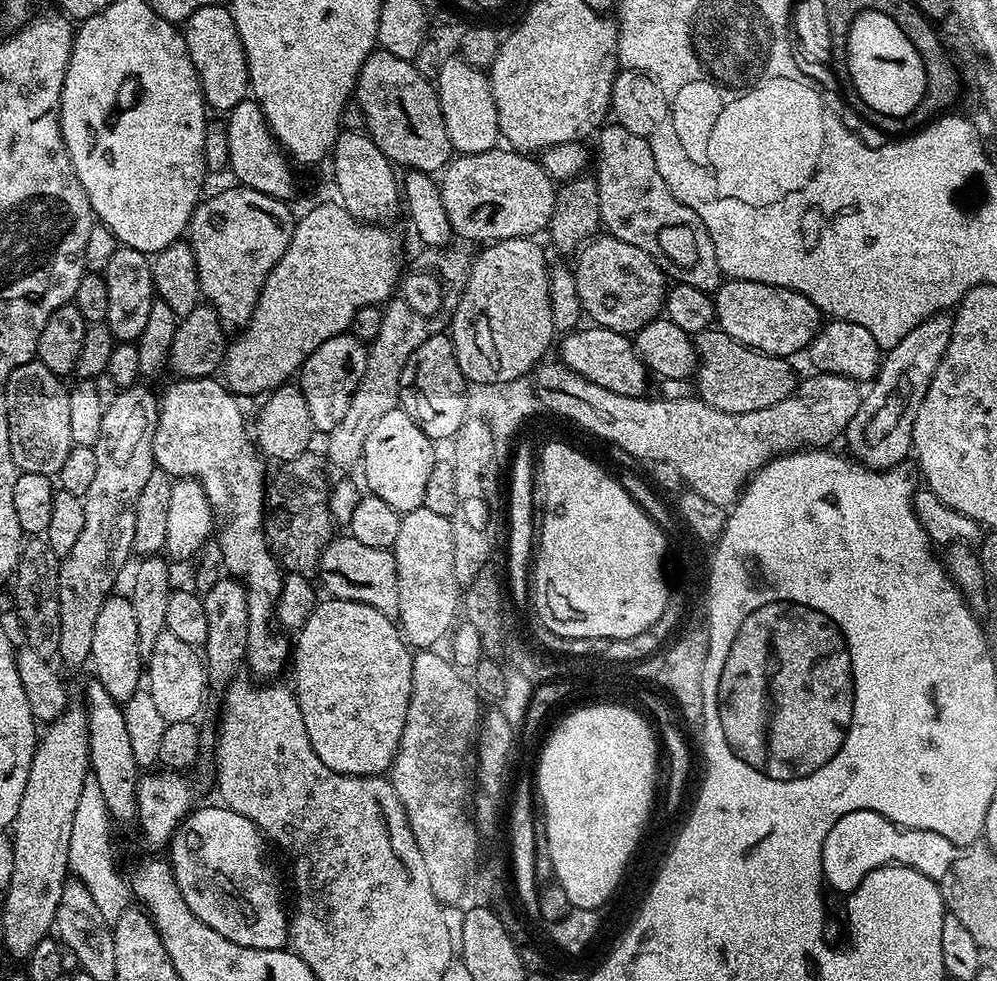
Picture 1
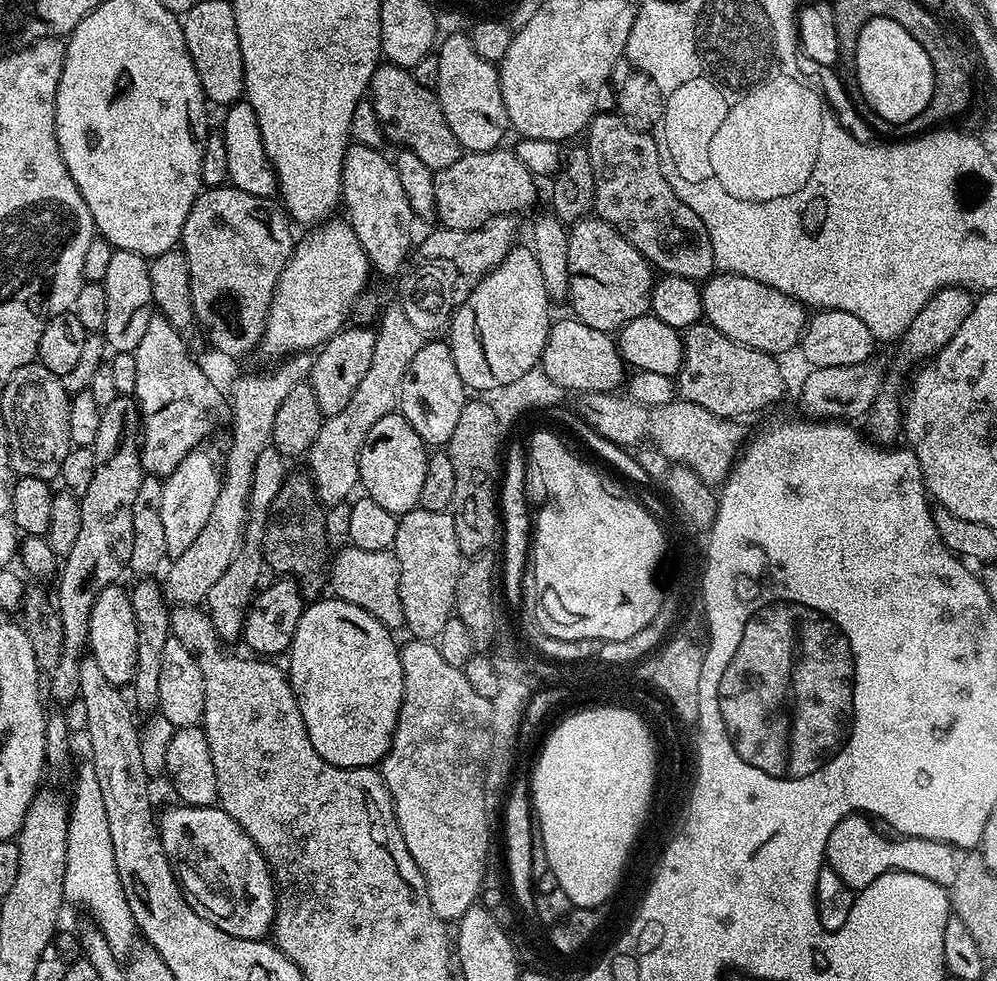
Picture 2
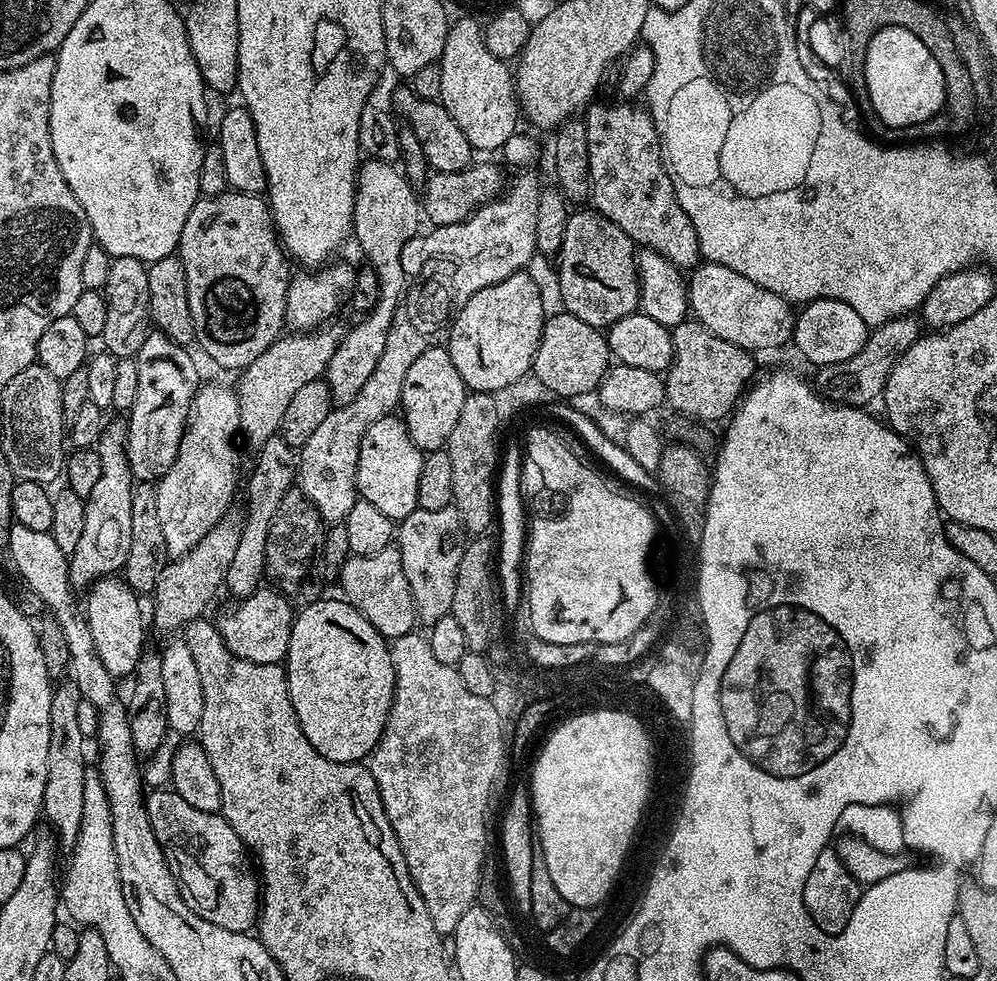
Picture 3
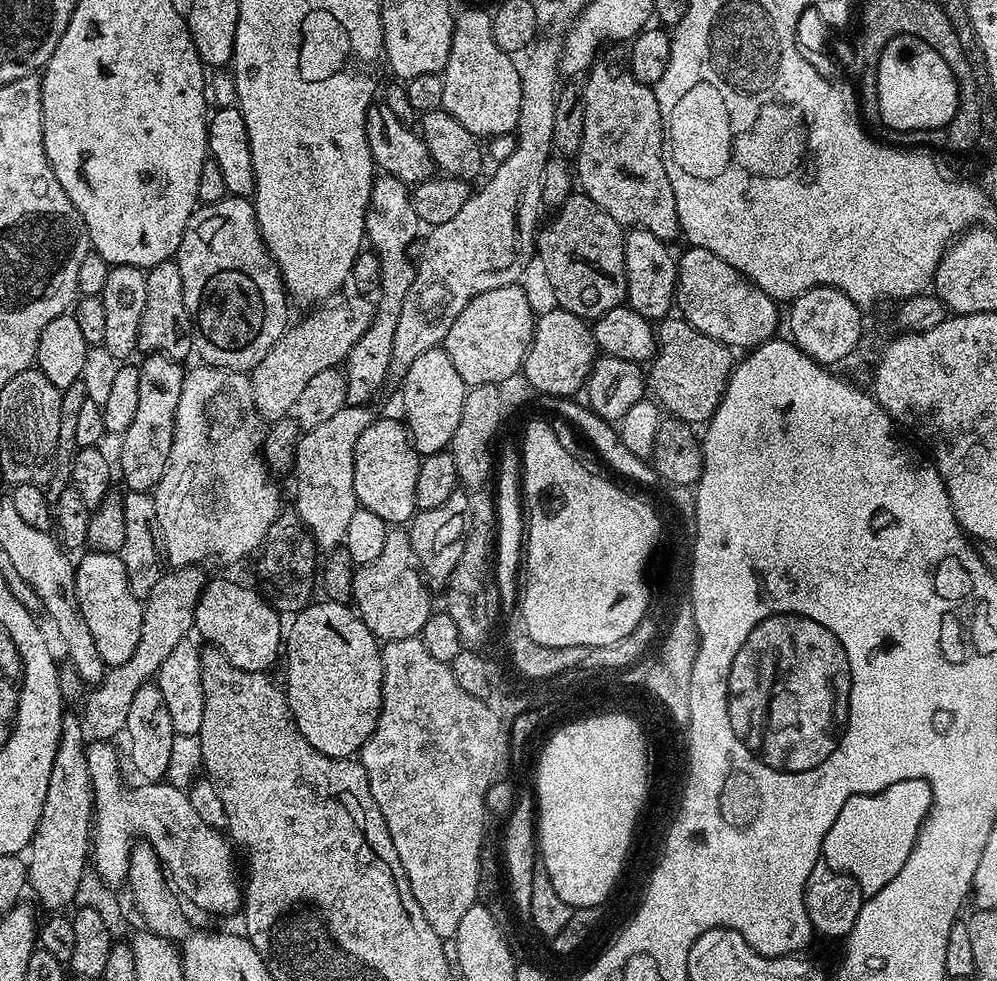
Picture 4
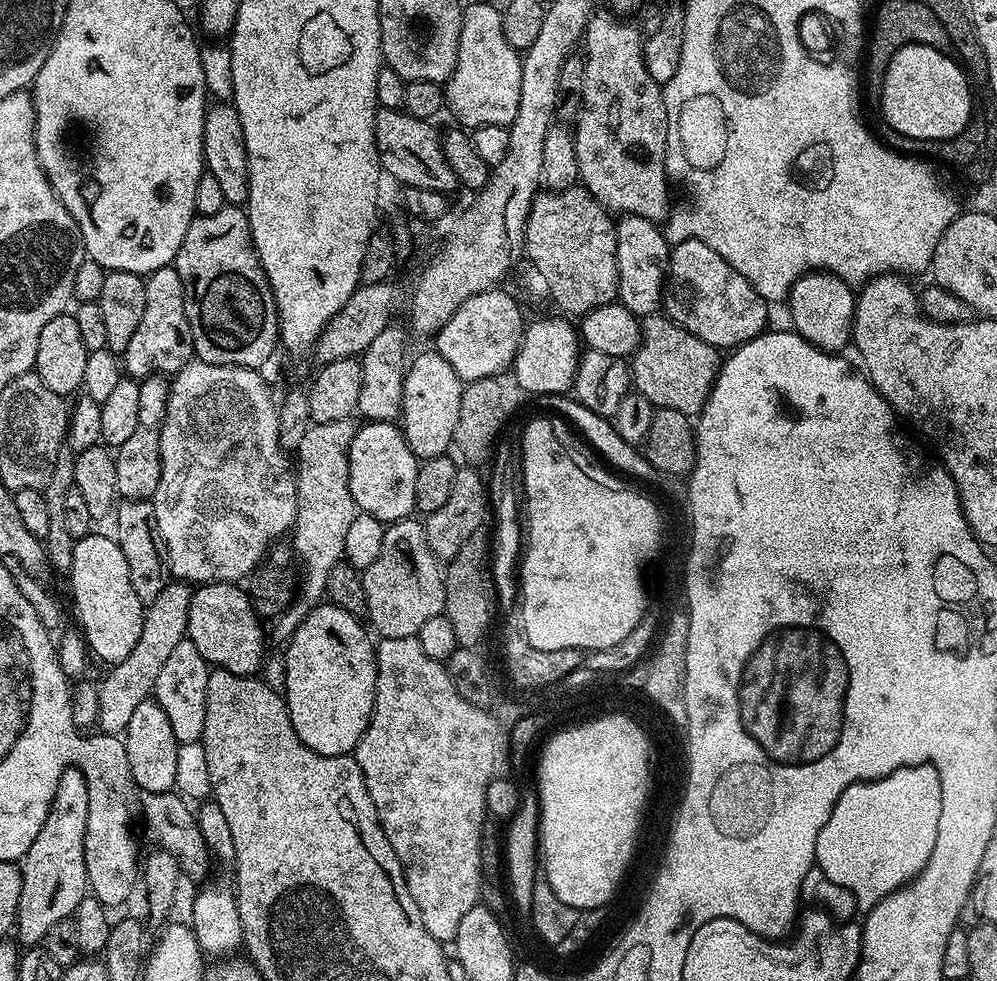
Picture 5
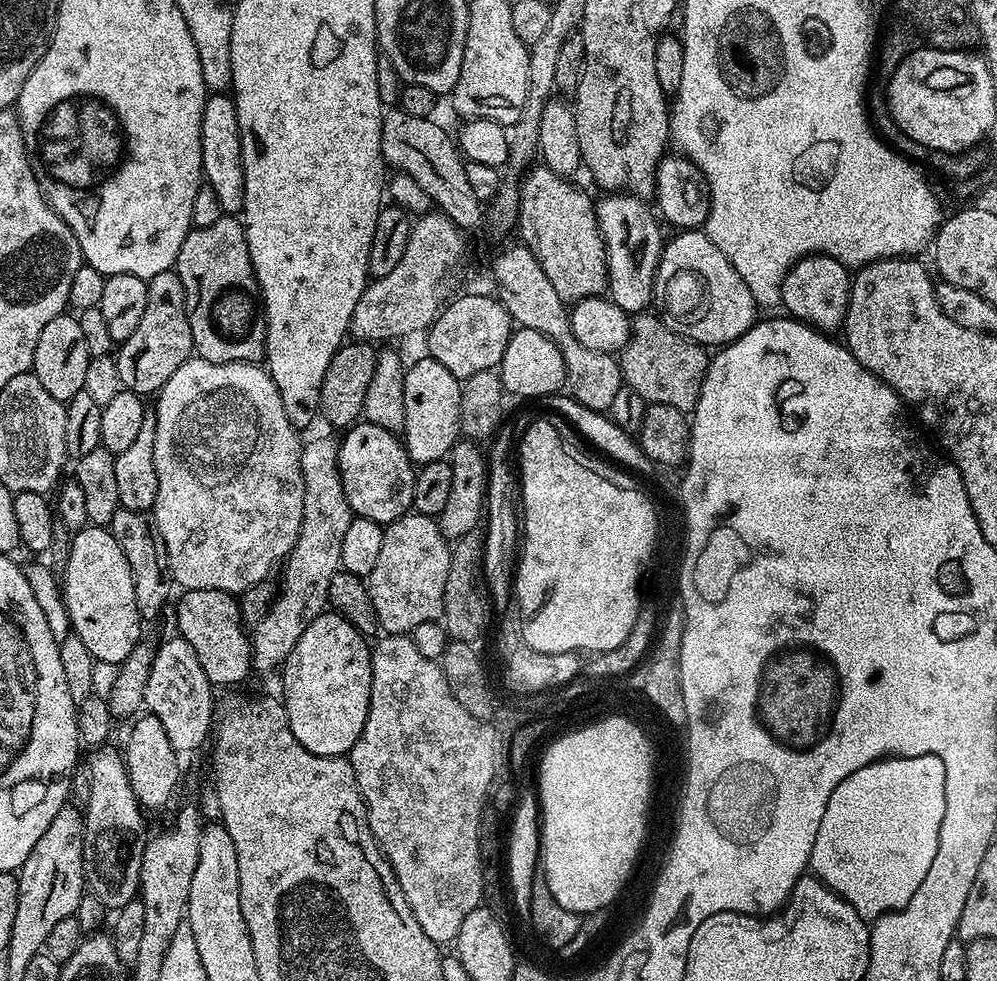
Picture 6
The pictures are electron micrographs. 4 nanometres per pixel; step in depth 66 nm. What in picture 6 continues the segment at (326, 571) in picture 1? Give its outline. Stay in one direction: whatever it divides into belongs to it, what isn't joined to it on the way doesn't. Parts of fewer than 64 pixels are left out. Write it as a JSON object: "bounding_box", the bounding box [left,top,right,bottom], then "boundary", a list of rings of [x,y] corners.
{"bounding_box":[366,514,450,634],"boundary":[[[409,514],[395,520],[384,528],[382,550],[378,553],[378,563],[366,578],[370,602],[374,602],[377,625],[388,634],[410,634],[414,626],[422,622],[440,620],[445,612],[447,575],[450,574],[450,542],[440,532],[439,523],[433,517]]]}

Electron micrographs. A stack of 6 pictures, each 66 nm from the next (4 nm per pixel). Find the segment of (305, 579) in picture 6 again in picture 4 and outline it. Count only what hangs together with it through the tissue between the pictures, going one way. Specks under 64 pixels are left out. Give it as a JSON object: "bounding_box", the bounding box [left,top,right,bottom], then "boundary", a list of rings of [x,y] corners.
{"bounding_box":[294,404,374,550],"boundary":[[[348,404],[322,426],[307,429],[296,443],[296,505],[294,511],[308,528],[317,549],[331,550],[343,545],[350,518],[357,510],[354,494],[354,450],[366,426],[374,419],[368,404]]]}

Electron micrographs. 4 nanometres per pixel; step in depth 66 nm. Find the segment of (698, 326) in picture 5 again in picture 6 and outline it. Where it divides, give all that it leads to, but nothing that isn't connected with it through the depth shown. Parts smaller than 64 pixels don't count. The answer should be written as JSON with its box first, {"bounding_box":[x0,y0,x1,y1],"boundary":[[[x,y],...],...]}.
{"bounding_box":[652,230,758,346],"boundary":[[[680,230],[672,241],[665,243],[660,249],[660,261],[656,267],[656,277],[652,287],[652,304],[660,321],[670,326],[672,332],[682,334],[688,340],[705,346],[723,346],[734,342],[750,330],[758,319],[758,305],[754,294],[750,294],[750,286],[742,282],[742,274],[730,266],[726,254],[710,242],[710,238],[702,230]]]}

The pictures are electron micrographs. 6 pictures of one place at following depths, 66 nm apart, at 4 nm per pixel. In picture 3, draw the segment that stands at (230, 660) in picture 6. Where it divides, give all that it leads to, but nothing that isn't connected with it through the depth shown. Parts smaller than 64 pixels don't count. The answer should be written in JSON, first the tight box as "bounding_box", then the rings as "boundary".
{"bounding_box":[218,587,294,664],"boundary":[[[267,587],[257,588],[236,602],[233,608],[226,609],[218,619],[218,627],[226,646],[238,658],[255,664],[280,664],[288,659],[294,607],[283,592]]]}

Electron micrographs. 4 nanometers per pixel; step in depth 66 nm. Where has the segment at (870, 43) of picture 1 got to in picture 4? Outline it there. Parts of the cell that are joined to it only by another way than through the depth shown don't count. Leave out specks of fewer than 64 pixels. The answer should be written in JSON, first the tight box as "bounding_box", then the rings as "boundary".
{"bounding_box":[876,36,960,134],"boundary":[[[896,36],[888,42],[876,60],[877,72],[877,110],[879,123],[893,128],[897,134],[906,132],[925,132],[935,128],[945,128],[956,116],[960,105],[960,85],[957,84],[950,66],[926,42],[917,36]]]}

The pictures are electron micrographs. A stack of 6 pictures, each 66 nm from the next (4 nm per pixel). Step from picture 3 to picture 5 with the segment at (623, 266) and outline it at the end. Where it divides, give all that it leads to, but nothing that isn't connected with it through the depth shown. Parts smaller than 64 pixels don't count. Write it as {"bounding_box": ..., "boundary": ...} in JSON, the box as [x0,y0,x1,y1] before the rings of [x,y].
{"bounding_box":[524,186,618,317],"boundary":[[[583,186],[564,188],[560,192],[541,190],[530,206],[530,214],[524,231],[524,252],[532,259],[532,268],[545,279],[547,295],[564,314],[583,317],[585,312],[598,306],[606,306],[617,299],[618,290],[618,238],[616,220],[607,208],[603,208]]]}

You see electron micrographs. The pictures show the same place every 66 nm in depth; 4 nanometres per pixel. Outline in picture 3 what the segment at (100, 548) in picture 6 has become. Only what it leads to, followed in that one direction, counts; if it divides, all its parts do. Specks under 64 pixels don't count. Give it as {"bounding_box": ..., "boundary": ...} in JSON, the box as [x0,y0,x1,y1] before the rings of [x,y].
{"bounding_box":[86,576,146,678],"boundary":[[[105,576],[103,580],[96,581],[91,588],[87,589],[88,604],[86,600],[86,615],[90,634],[94,634],[94,646],[98,650],[98,658],[102,658],[102,663],[110,674],[117,678],[123,676],[131,677],[139,664],[140,656],[146,651],[144,645],[144,618],[146,622],[146,612],[140,609],[141,597],[133,592],[123,579],[116,576]]]}

